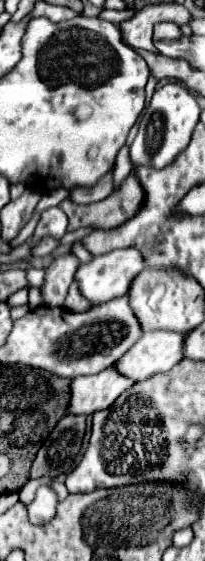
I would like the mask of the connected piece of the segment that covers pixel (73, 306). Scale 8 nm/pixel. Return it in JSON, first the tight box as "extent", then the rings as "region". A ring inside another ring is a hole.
{"extent":[63,284,91,310],"region":[[[71,284],[69,294],[67,294],[67,300],[65,300],[63,306],[67,310],[85,310],[85,308],[91,308],[91,304],[87,304],[87,300],[81,298],[81,294],[77,292],[77,284]]]}

